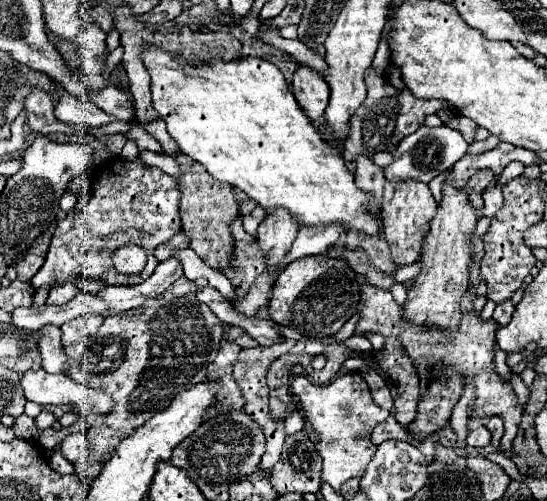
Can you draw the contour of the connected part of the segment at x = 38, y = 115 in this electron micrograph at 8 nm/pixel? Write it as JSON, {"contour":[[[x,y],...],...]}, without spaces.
{"contour":[[[34,88],[28,96],[26,96],[26,110],[28,110],[28,126],[34,132],[40,134],[50,134],[50,132],[60,132],[60,134],[74,134],[74,136],[82,136],[84,132],[76,132],[72,126],[62,124],[56,116],[54,116],[54,98],[52,94]]]}

